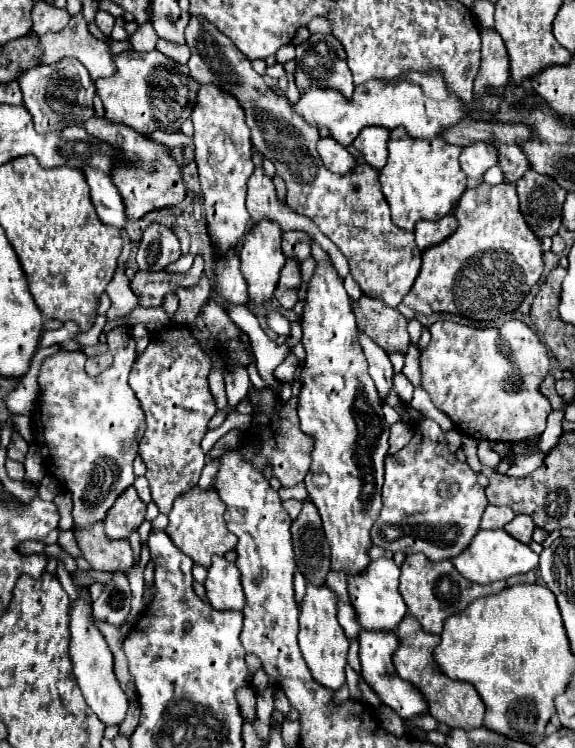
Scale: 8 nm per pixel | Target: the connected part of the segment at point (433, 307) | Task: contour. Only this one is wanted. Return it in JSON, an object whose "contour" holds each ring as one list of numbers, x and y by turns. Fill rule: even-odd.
{"contour":[[502,182,496,186,480,184,476,188,470,188,462,194,460,204,454,210,454,216,460,222,458,230,444,242,422,252,420,274,412,290,404,298,404,304,414,312,422,312,426,316,436,312,448,312,470,320,496,320,500,316,514,312,526,298,530,288,540,280,544,270,542,246,520,214,516,186]]}

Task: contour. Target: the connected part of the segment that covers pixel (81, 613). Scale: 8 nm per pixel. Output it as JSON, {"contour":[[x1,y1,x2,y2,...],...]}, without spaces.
{"contour":[[78,588,78,600,70,608,70,658,74,664,74,674,78,680,78,686,84,694,86,704,92,708,92,712,106,724,106,726,120,726,126,718,128,700,122,692,114,670,112,670,112,652,104,640,104,636,98,632,98,628,92,622,92,608,88,602,90,594,86,588]]}

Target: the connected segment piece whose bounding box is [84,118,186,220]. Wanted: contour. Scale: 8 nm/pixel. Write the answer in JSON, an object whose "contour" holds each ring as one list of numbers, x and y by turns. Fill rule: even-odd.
{"contour":[[90,118,88,122,84,122,84,128,94,138,100,138,102,142,108,142,112,146,120,146,120,150,124,150,124,158,140,158,140,166,116,166,116,174,110,174,114,186,120,190,126,218,138,220,152,210,174,208,186,198,186,184,182,180,180,166,176,166,176,162,168,158,166,146,140,136,128,126,116,126,106,118]]}

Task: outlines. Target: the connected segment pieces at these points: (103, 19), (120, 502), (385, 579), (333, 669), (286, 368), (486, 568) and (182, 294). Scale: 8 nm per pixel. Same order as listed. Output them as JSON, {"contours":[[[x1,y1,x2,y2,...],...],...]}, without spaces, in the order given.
{"contours":[[[98,10,94,22,96,22,96,26,98,26,106,36,110,36,110,32,112,32,112,28,114,28,114,18,112,18,108,12]],[[130,486,116,500,116,504,112,506,112,510,104,520,106,538,126,540,132,530,140,528,140,524,144,522,144,514,146,514,146,504,138,498,138,492,134,490,134,486]],[[372,560,364,574,356,574,356,578,346,578,348,582,348,596,356,610,356,618,362,630,368,632,394,632,400,624,400,620,406,616,406,604,402,596,398,594,398,576,400,568,394,564,394,560]],[[308,584,306,598,300,606,300,634,298,634,300,652,312,672,314,680,328,690,340,690,344,684,344,666,348,654,348,638,342,626,336,620,336,594,328,590,328,586,316,588]],[[290,354,276,370,274,370,274,378,280,380,280,382,292,382,292,376,296,374,298,370,298,360,294,354]],[[480,530,468,550,458,554,452,564,456,570,476,584,490,584,496,580,506,580,514,574,524,574,538,566,538,554,534,554,526,544,514,540,512,536,504,534,504,530]],[[202,276,194,288,176,290,179,306,176,314,172,316,172,322,178,326,192,326,200,308,208,302,208,294,210,294,210,286,206,276]]]}

